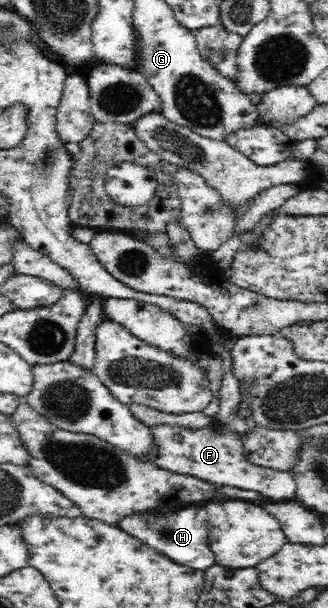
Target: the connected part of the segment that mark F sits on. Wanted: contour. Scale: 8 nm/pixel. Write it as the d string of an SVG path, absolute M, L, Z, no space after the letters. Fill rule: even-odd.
M213 420L209 426L200 428L170 423L158 423L148 428L150 447L142 456L164 470L187 473L218 486L231 485L237 489L259 491L273 499L291 499L296 495L294 474L268 469L253 462L247 454L245 438L229 424Z

